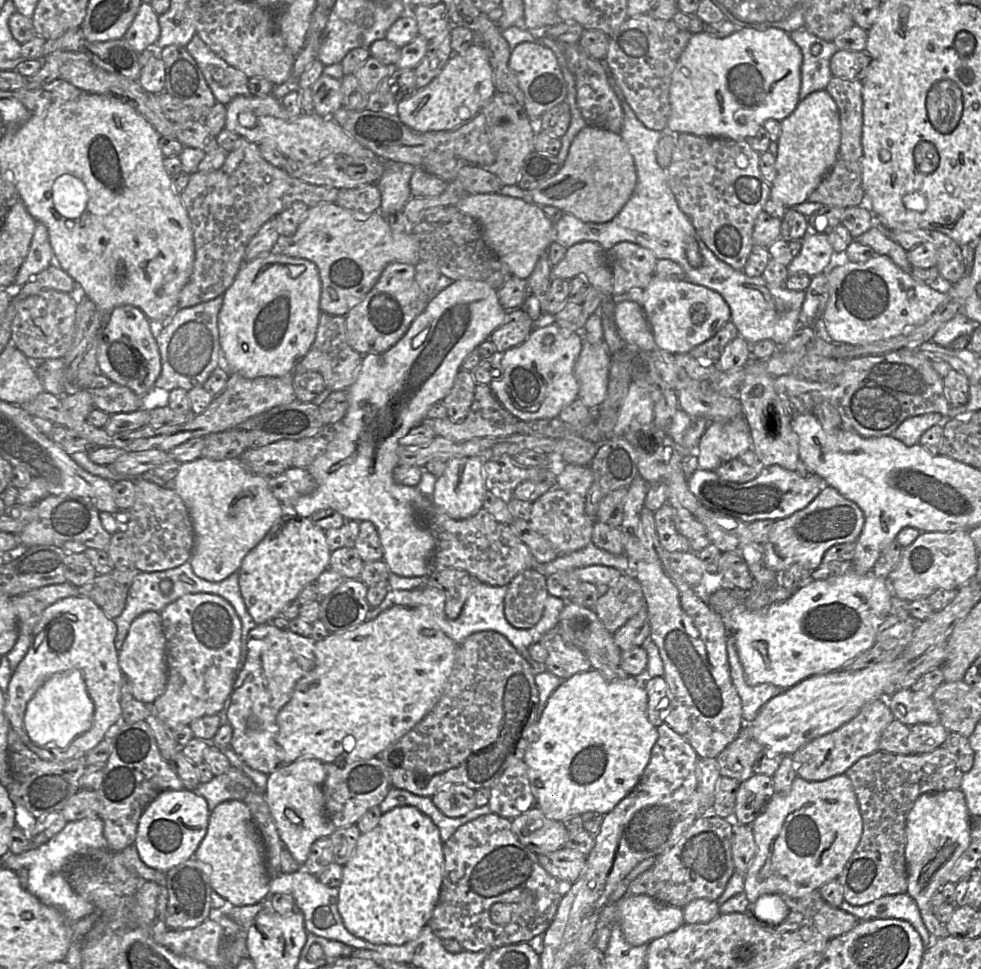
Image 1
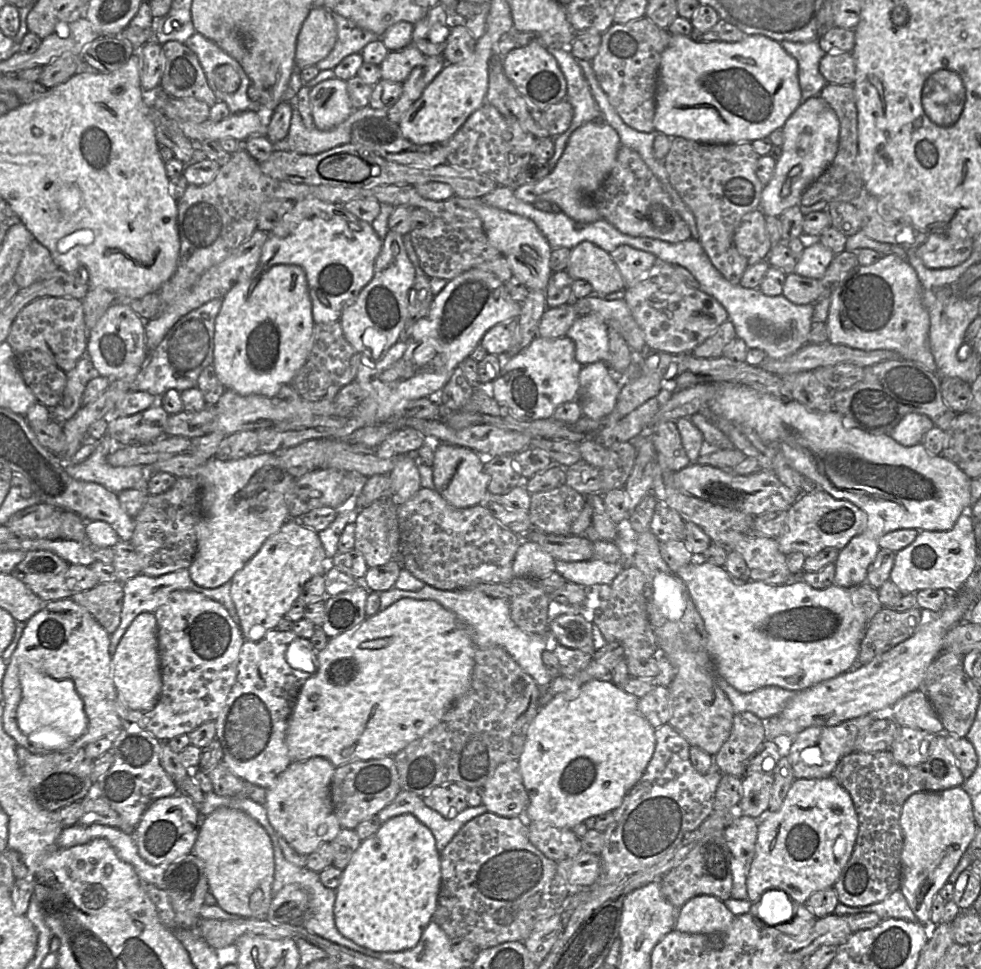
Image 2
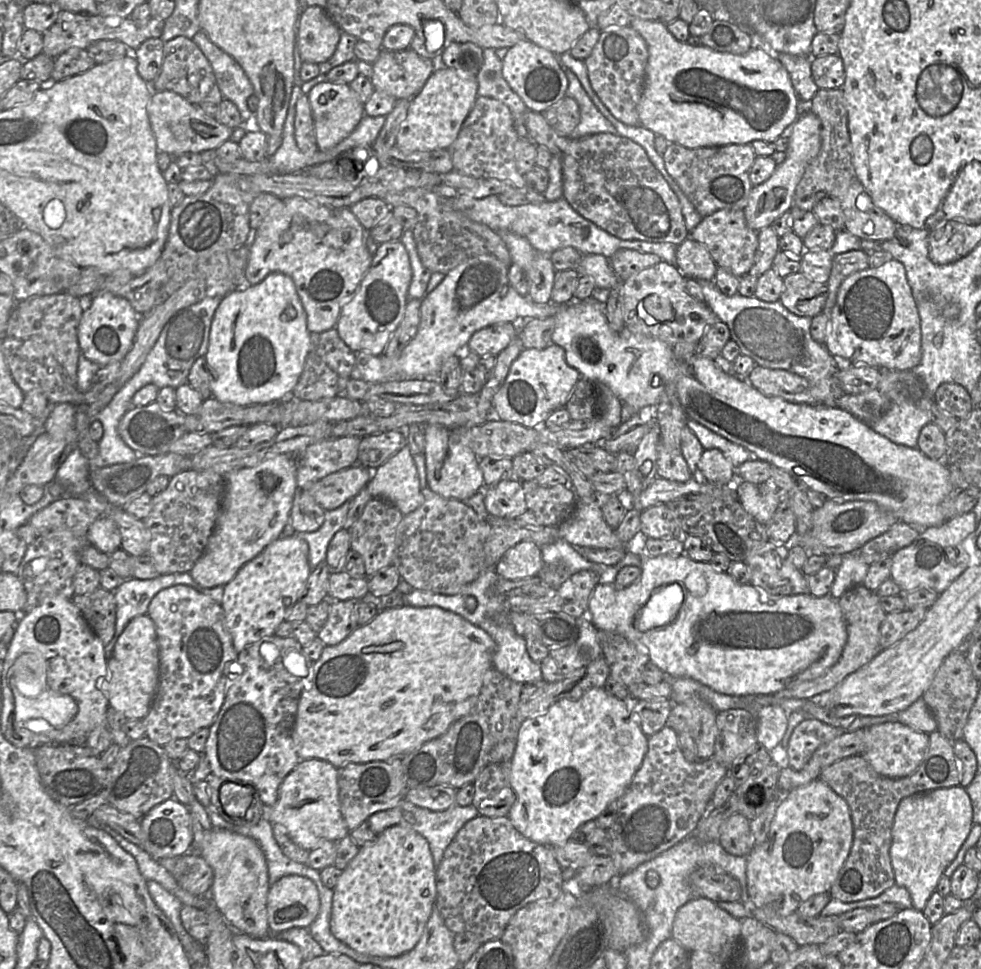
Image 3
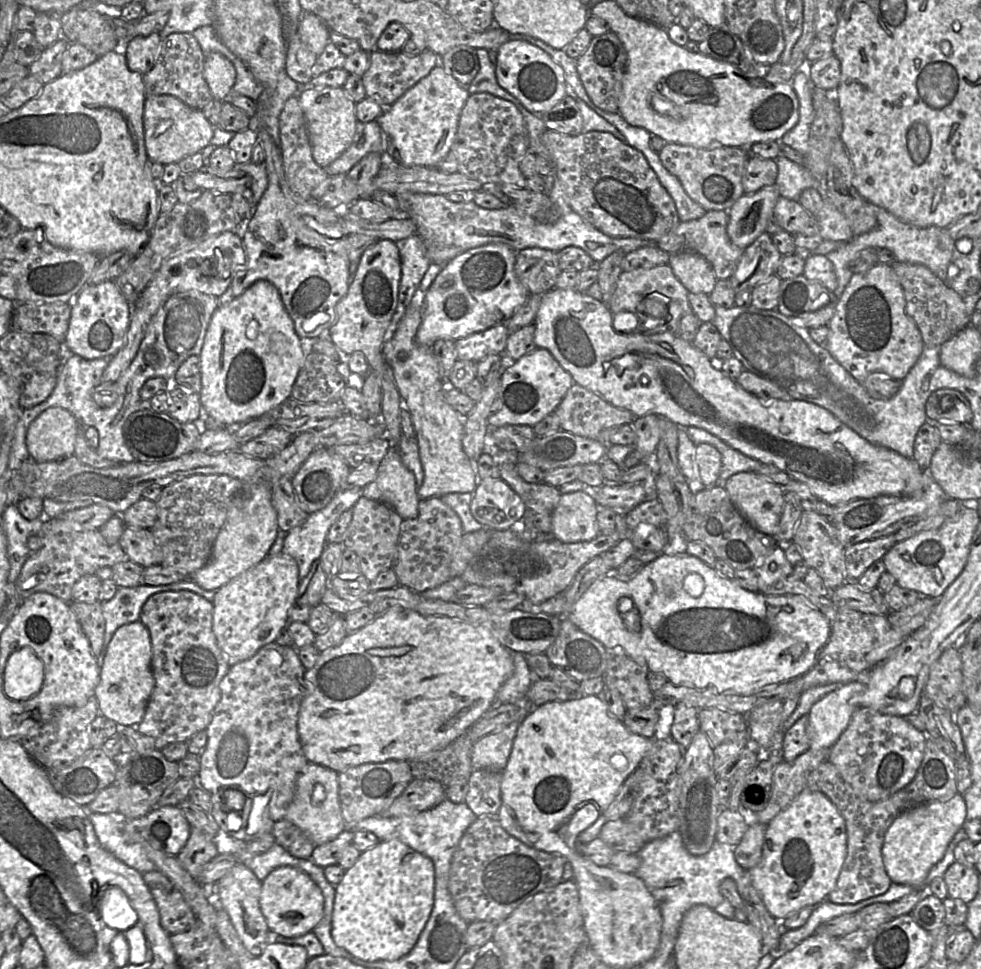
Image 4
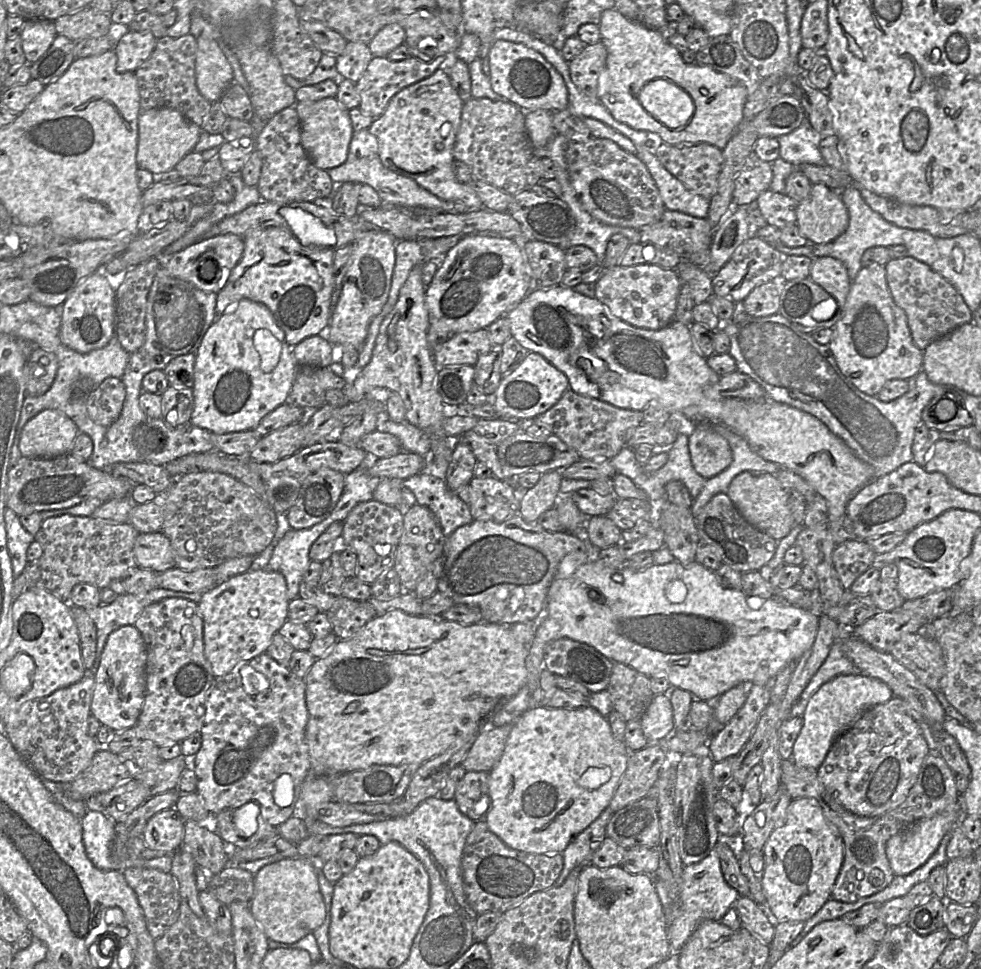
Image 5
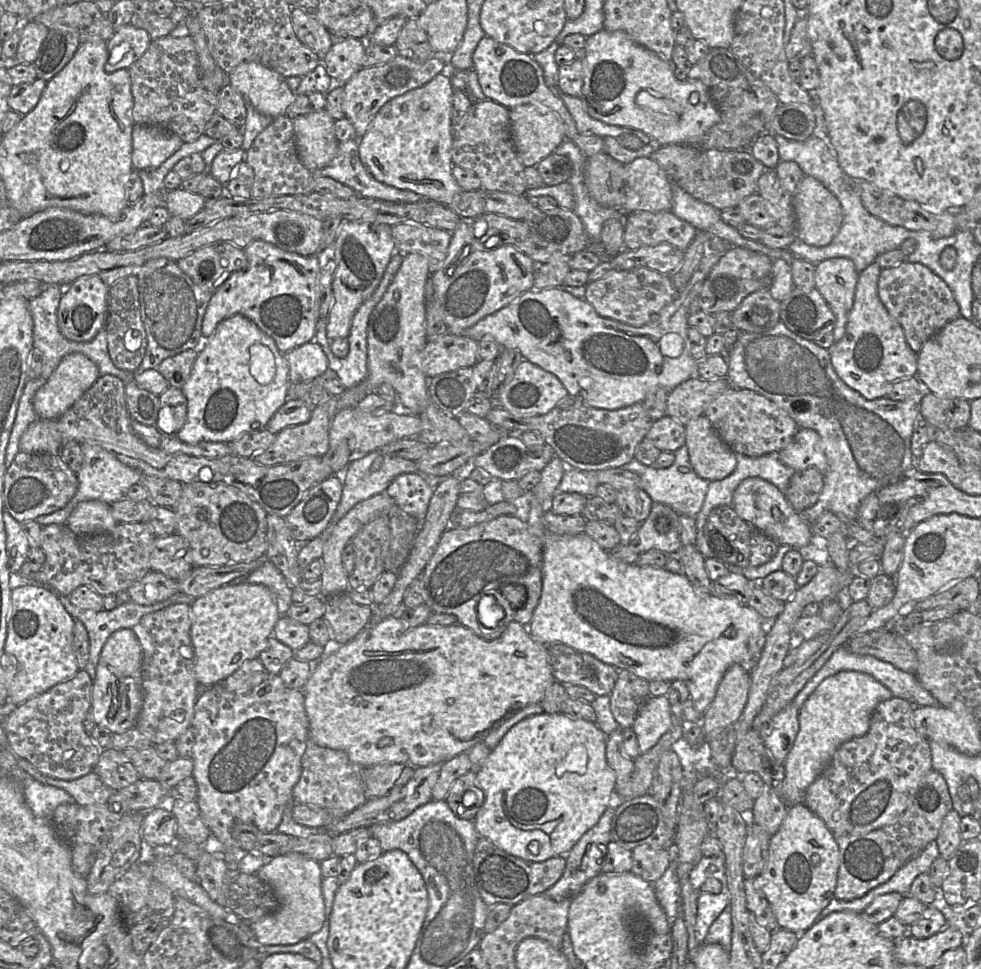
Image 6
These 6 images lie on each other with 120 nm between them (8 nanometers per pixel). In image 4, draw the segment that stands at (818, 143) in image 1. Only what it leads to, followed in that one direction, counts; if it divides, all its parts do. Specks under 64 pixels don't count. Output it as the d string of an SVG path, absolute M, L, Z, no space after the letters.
M775 184L742 195L728 210L727 235L731 242L745 249L764 233L779 197Z

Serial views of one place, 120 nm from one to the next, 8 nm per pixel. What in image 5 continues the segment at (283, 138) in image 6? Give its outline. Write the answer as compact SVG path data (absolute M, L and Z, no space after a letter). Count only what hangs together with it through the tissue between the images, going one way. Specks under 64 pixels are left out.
M295 105L276 113L255 135L255 150L260 152L262 167L256 185L262 200L289 205L330 199L336 189L326 170L317 168L301 143L301 125Z

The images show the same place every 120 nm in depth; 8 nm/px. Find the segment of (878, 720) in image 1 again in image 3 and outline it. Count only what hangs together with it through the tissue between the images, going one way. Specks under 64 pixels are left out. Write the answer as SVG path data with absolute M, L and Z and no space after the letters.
M806 717L793 730L787 745L788 767L801 770L823 744L844 732L816 718Z

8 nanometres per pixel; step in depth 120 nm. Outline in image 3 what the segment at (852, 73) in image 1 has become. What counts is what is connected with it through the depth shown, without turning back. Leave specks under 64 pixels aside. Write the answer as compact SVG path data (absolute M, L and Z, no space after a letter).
M838 54L812 57L811 71L819 89L841 88L845 82L844 63Z

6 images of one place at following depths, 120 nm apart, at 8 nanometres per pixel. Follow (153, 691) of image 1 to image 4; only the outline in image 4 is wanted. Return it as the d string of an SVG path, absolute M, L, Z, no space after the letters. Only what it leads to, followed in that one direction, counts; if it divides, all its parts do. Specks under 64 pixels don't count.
M141 621L120 627L108 645L95 689L100 714L120 727L137 727L145 715L154 685L149 630Z

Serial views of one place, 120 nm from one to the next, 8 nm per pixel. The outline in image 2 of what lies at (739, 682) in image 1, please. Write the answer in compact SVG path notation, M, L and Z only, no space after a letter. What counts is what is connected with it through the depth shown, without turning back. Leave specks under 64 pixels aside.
M716 677L716 684L727 695L735 714L751 712L762 720L778 716L796 693L777 686L767 686L750 693L741 693L721 677Z

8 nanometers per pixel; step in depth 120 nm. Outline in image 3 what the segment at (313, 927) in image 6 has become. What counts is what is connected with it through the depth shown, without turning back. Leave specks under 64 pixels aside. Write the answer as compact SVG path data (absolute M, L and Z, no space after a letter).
M288 875L269 888L267 917L272 934L280 934L295 927L308 929L319 910L319 891L309 878Z

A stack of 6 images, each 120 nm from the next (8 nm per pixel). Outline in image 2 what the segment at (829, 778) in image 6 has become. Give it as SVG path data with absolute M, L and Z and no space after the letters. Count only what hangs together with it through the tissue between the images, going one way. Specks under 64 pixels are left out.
M899 727L889 751L894 759L907 767L925 762L936 744L936 734L909 727Z

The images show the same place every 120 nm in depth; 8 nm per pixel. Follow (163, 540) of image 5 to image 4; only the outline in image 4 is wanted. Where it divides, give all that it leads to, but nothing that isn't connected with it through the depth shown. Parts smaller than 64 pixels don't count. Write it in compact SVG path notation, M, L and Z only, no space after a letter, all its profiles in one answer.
M125 527L120 545L131 561L144 568L162 563L161 547L150 529Z

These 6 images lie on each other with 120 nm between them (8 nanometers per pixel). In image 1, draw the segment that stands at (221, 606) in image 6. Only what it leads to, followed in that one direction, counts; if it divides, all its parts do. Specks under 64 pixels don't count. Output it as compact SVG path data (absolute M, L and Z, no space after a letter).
M284 509L283 516L274 523L265 537L243 559L238 570L240 593L248 613L257 625L271 622L293 602L302 589L315 582L322 572L329 567L329 550L325 531L315 525L311 518L295 515L293 509Z

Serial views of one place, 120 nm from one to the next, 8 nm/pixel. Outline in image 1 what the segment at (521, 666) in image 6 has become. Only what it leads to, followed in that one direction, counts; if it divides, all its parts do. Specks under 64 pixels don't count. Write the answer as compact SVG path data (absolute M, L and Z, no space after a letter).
M393 606L370 621L364 621L357 627L341 633L330 633L324 640L314 645L315 666L295 685L291 699L277 715L278 758L280 764L291 764L303 757L314 757L323 763L354 762L377 756L400 737L410 731L440 699L445 684L453 669L458 644L449 638L437 625L431 609L427 606L415 608Z

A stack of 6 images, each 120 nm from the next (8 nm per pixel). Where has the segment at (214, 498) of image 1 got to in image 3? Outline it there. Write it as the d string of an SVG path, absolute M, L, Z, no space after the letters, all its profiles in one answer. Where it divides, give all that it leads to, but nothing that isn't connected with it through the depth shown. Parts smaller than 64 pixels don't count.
M281 453L267 458L254 467L230 472L224 481L224 492L216 526L208 539L206 548L189 574L203 588L224 586L239 569L260 554L271 542L281 537L282 530L290 522L290 510L297 489L297 455Z

